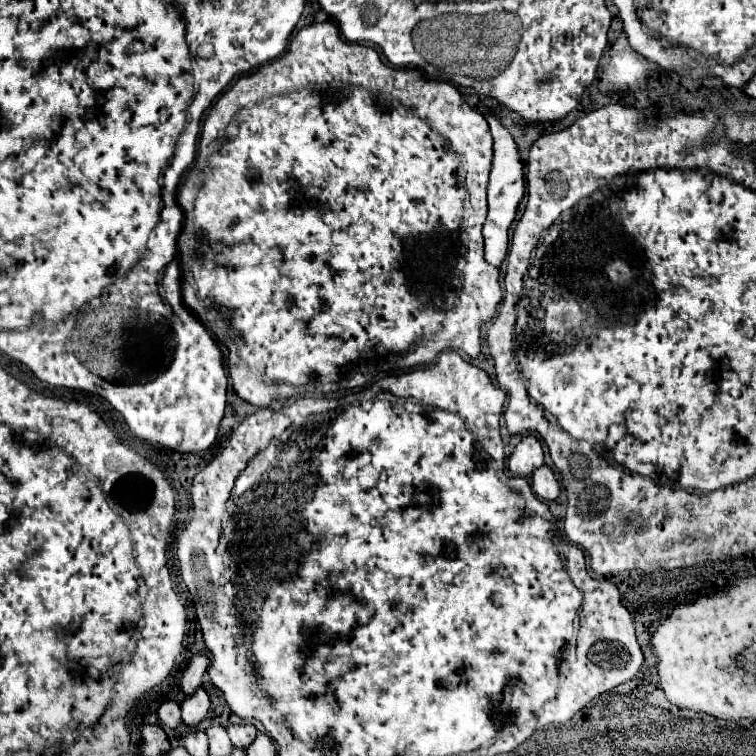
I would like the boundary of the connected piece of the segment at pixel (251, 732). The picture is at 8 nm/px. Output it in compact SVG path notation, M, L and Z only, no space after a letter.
M241 723L241 725L229 725L227 733L229 733L231 743L235 747L247 747L255 739L257 729L253 725L249 725L249 723Z

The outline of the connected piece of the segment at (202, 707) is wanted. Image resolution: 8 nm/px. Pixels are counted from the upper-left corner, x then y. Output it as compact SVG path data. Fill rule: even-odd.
M203 687L195 691L195 695L189 695L181 703L181 713L183 713L183 723L185 725L197 725L207 717L209 711L209 695Z

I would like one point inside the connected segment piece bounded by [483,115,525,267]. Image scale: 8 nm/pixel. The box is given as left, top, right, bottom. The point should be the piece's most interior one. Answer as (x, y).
(506, 187)

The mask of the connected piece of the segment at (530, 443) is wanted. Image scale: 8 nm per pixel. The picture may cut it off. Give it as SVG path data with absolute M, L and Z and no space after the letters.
M525 435L521 437L521 441L515 445L511 457L509 457L509 469L511 473L519 475L519 477L527 477L531 475L533 469L543 465L543 449L537 437L533 435Z

